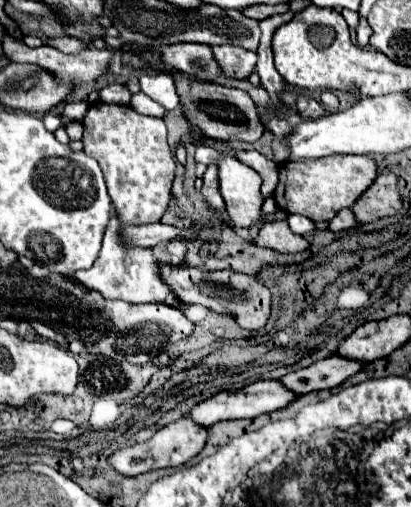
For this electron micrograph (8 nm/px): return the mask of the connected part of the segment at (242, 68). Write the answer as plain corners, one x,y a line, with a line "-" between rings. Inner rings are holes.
229,44
213,48
213,54
221,66
221,72
231,78
249,78
257,64
255,52
245,52
245,48
235,48

